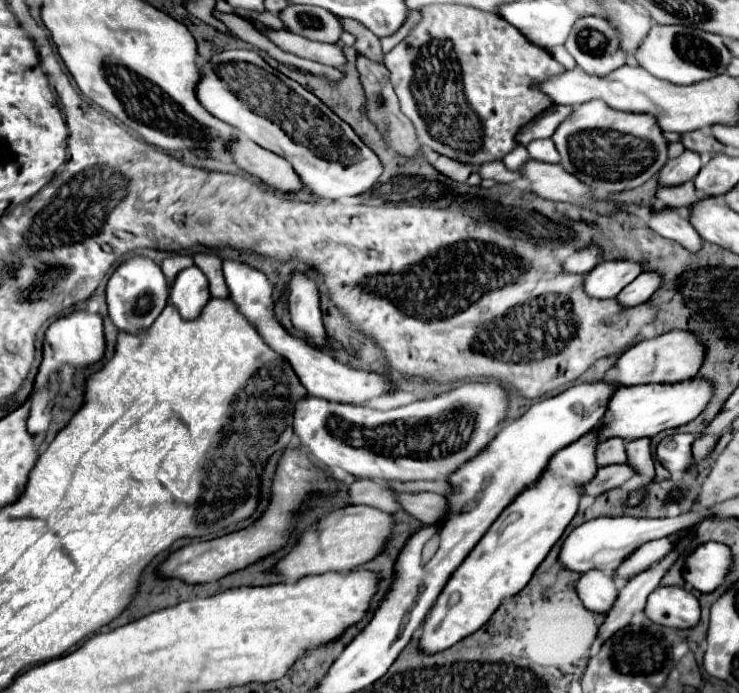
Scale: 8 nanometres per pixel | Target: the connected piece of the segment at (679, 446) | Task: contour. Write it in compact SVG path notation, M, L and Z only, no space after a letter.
M678 433L664 437L656 447L656 459L670 471L686 471L692 465L692 441L696 435Z

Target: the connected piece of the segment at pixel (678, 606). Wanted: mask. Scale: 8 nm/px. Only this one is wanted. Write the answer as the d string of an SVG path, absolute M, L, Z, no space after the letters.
M658 587L648 595L644 613L658 625L690 629L700 621L700 603L682 587Z

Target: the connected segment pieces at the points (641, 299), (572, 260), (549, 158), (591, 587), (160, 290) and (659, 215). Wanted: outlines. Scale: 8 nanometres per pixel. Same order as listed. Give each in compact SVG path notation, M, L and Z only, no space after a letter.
M640 273L630 285L626 285L626 289L622 293L618 293L616 301L622 307L636 307L648 301L648 297L652 297L652 293L656 291L656 285L660 285L658 277L652 277L650 273Z
M582 249L582 251L576 251L572 253L566 261L562 261L562 269L566 273L578 273L578 275L584 275L588 273L594 265L596 265L596 249Z
M536 139L526 149L528 149L530 157L536 161L544 161L544 163L558 163L560 161L560 155L558 155L552 139Z
M590 569L576 581L576 593L586 609L606 613L616 599L618 587L610 575L604 575L598 569Z
M132 257L112 273L106 289L106 299L108 299L108 315L112 323L120 331L140 333L146 331L164 311L168 303L168 285L162 269L152 259Z
M662 207L660 211L654 211L648 217L648 225L662 237L672 239L676 243L680 243L686 251L690 253L698 253L704 245L704 239L700 237L700 233L690 225L688 219L678 217L676 209L668 209Z

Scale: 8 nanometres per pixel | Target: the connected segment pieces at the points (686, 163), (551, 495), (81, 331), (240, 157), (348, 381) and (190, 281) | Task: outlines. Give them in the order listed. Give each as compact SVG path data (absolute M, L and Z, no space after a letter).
M684 151L680 157L670 159L664 169L658 173L658 185L682 185L690 179L694 179L700 171L700 155Z
M592 429L586 437L558 451L536 487L520 493L500 513L500 517L490 525L462 565L452 573L440 597L428 611L418 637L420 653L430 655L452 647L460 639L478 631L506 597L512 597L524 589L536 567L544 561L552 545L560 539L576 515L582 497L582 485L588 483L598 469L594 461L596 445L598 437L596 429Z
M74 311L66 317L60 317L50 325L44 339L44 359L40 365L40 373L36 375L36 387L44 389L50 383L50 377L56 375L64 365L72 365L74 369L86 369L88 365L98 363L104 357L106 341L104 341L104 325L102 317L88 311Z
M248 139L236 141L236 149L232 149L230 155L240 169L258 177L262 183L280 193L298 193L304 189L300 177L292 165L288 165L288 161L272 151L260 149L260 145Z
M224 261L224 277L226 277L226 285L230 289L230 299L236 303L238 311L256 327L256 331L260 333L264 343L268 347L272 347L272 351L276 351L280 357L284 357L292 365L294 373L298 375L300 383L306 387L308 395L324 397L328 401L364 403L368 399L390 393L392 385L388 383L386 377L376 375L376 373L358 371L358 369L352 369L352 367L348 367L340 361L334 361L328 353L324 353L320 349L314 349L304 339L288 333L288 329L284 329L280 319L276 317L274 287L262 271L256 271L250 265L244 265L244 263L238 263L238 261Z
M188 267L176 277L172 291L170 291L170 303L178 309L178 313L184 319L198 319L204 307L210 301L208 291L208 279L198 267Z

